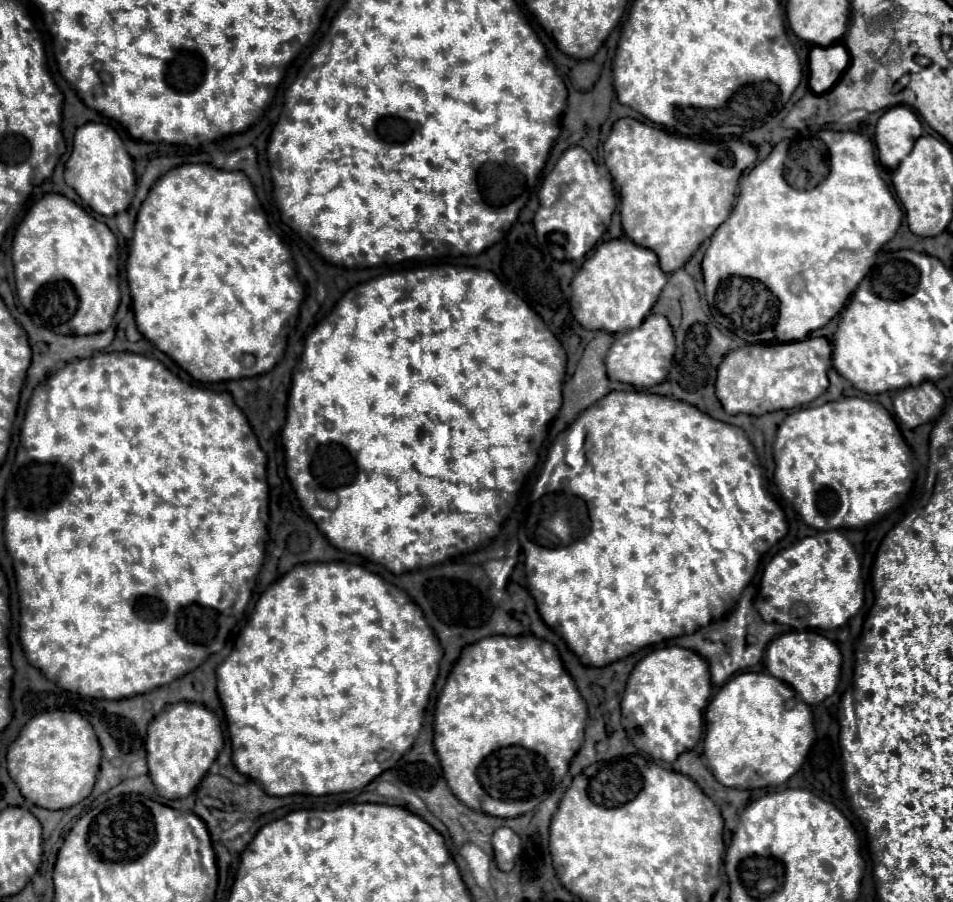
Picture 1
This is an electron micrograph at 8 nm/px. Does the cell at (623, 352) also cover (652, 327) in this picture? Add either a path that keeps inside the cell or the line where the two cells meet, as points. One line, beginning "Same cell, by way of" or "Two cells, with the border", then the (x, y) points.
Same cell, by way of (637, 348), (644, 339)

